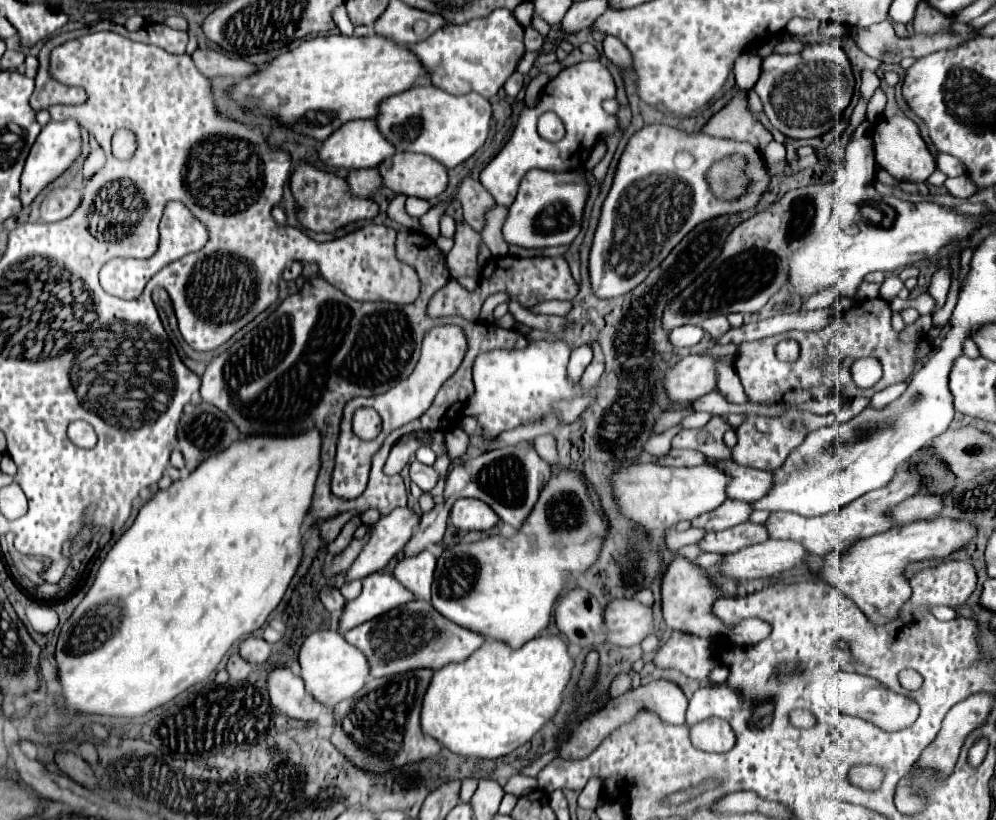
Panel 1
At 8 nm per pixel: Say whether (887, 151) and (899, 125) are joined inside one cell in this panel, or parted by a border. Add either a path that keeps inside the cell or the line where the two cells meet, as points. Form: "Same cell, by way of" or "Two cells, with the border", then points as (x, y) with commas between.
Same cell, by way of (890, 137)

